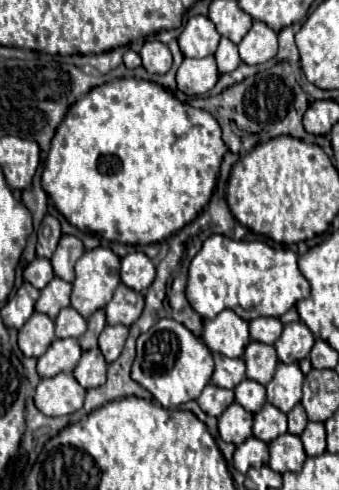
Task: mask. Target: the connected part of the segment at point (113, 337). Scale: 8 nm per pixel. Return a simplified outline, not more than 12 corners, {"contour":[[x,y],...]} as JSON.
{"contour":[[107,325],[99,349],[107,363],[121,355],[129,329]]}

